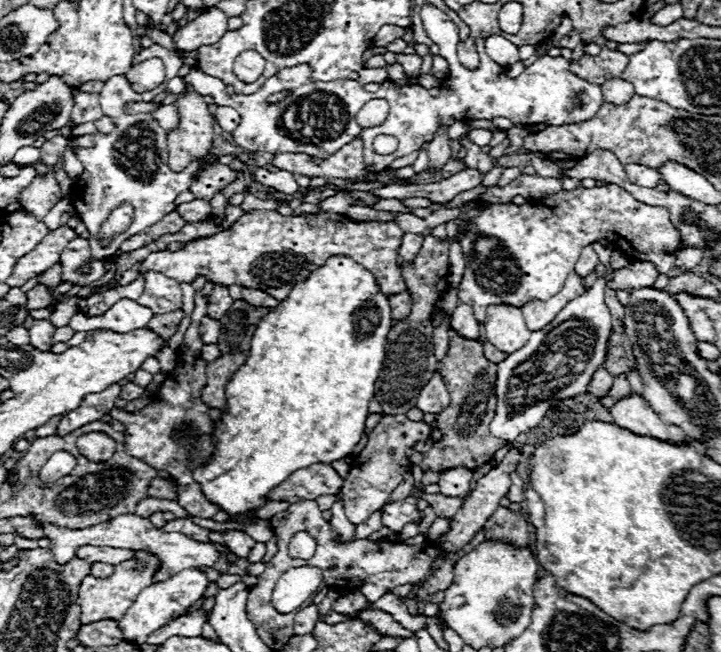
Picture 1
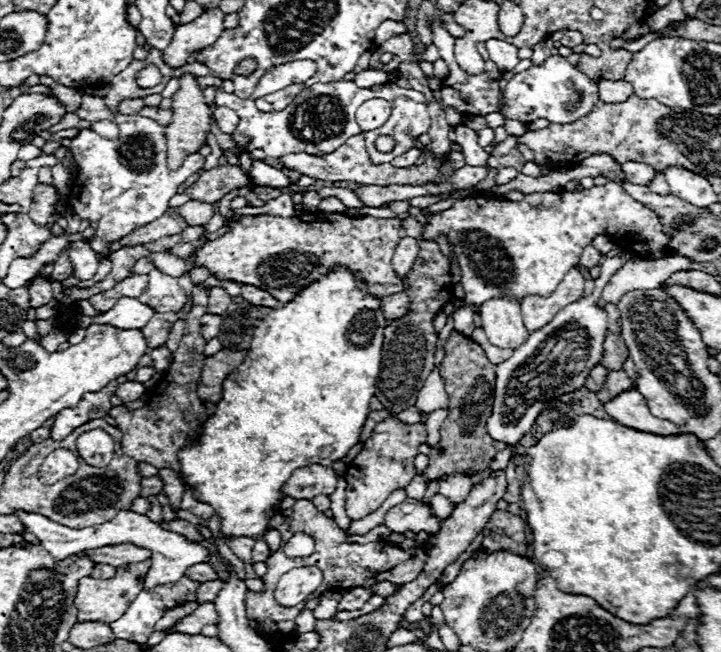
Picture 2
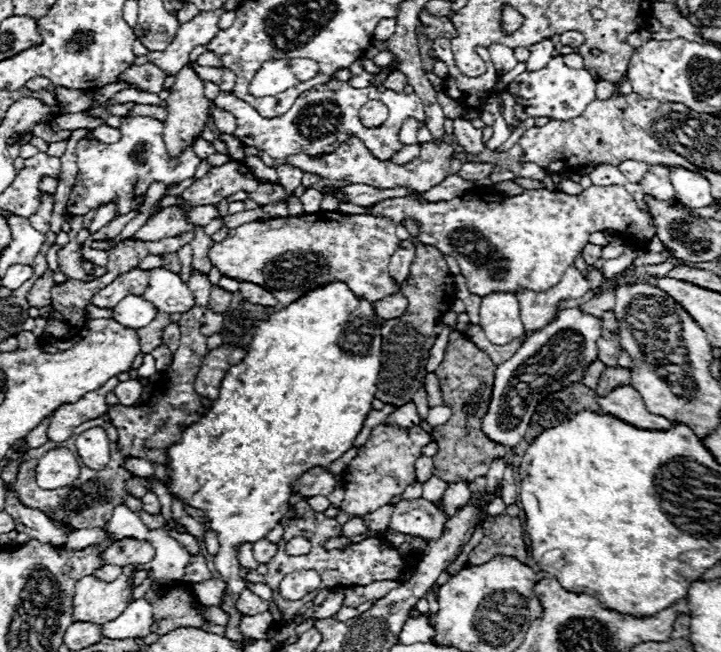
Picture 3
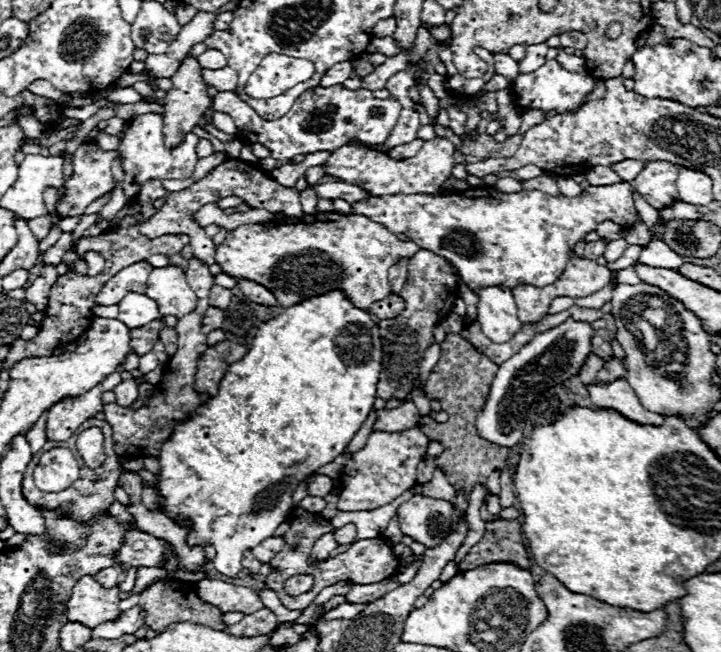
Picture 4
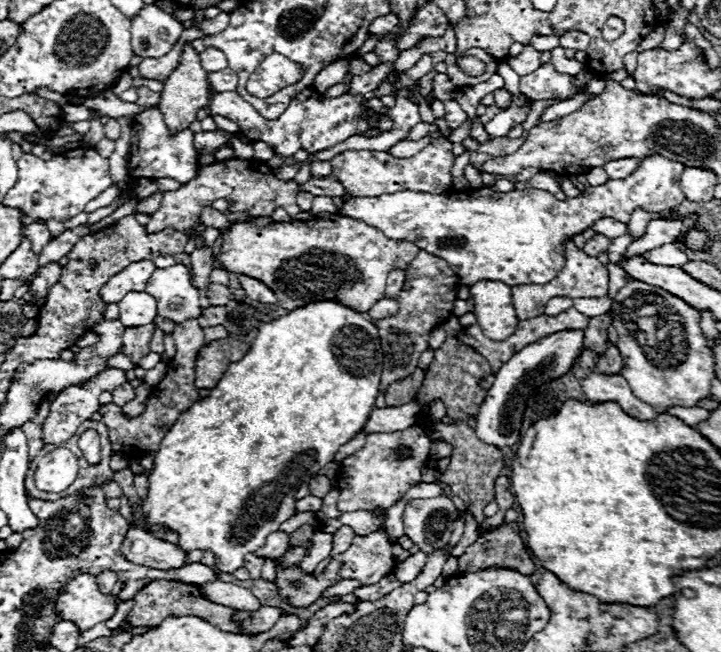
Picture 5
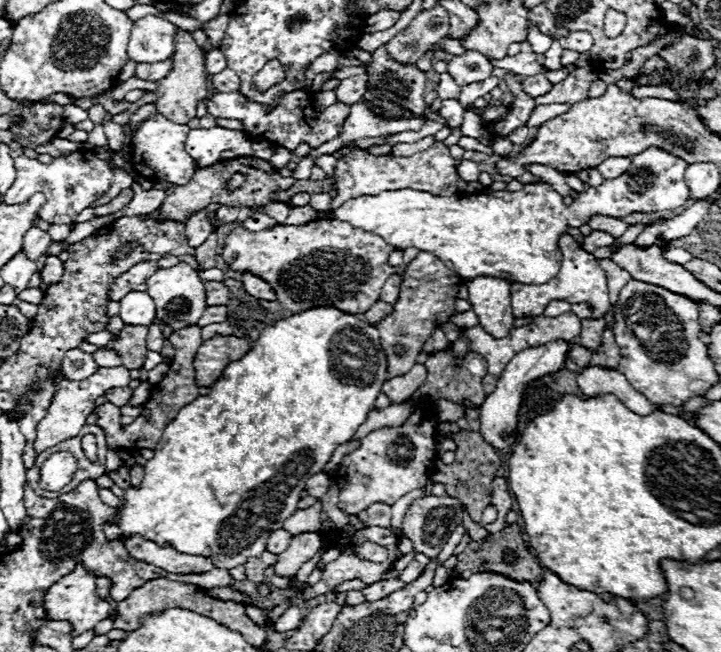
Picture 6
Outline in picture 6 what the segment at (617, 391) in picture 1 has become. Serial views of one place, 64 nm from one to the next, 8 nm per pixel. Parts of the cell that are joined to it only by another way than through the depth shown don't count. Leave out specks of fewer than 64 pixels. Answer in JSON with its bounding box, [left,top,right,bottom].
[590,326,620,368]

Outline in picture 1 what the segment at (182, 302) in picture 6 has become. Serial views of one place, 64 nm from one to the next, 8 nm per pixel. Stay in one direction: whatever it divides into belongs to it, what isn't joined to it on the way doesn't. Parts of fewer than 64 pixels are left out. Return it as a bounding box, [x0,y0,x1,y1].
[138,272,182,314]

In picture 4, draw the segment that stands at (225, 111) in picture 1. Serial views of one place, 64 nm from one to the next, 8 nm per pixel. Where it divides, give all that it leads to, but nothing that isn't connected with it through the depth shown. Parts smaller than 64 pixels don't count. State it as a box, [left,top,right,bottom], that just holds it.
[212,112,238,134]

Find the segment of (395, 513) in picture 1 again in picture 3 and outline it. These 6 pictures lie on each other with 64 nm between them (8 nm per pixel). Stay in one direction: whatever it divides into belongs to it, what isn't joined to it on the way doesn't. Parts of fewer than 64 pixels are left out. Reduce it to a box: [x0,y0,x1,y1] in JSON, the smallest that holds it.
[390,498,448,542]

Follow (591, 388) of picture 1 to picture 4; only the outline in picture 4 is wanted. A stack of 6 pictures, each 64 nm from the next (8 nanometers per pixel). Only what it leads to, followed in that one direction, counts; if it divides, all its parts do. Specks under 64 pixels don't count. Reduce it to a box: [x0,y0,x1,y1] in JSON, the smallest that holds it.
[578,354,604,384]

